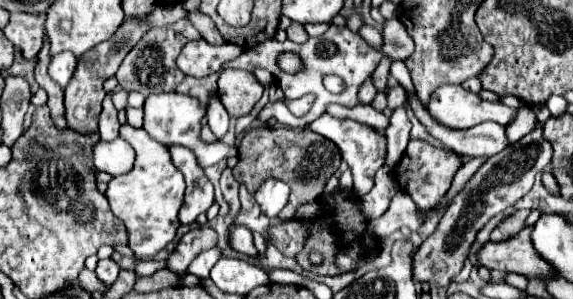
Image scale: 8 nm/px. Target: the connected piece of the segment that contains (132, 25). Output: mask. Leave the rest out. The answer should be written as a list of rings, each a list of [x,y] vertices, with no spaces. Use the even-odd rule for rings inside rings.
[[[126,19],[122,23],[122,27],[118,27],[118,31],[114,33],[112,39],[100,43],[98,47],[92,47],[90,51],[86,51],[80,59],[78,59],[78,67],[66,87],[66,95],[64,95],[64,105],[66,105],[66,121],[68,127],[74,131],[82,131],[82,133],[90,133],[90,131],[98,131],[98,115],[102,111],[102,99],[106,95],[106,91],[102,91],[102,83],[104,79],[116,75],[122,59],[128,55],[128,51],[142,39],[142,35],[148,31],[146,25],[140,25],[138,19]]]

